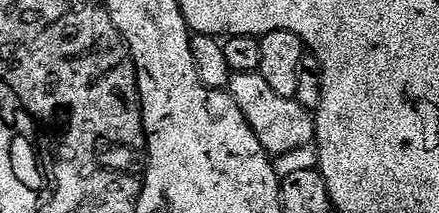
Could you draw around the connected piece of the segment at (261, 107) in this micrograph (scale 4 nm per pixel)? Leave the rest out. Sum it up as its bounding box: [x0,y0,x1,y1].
[229,72,315,156]

